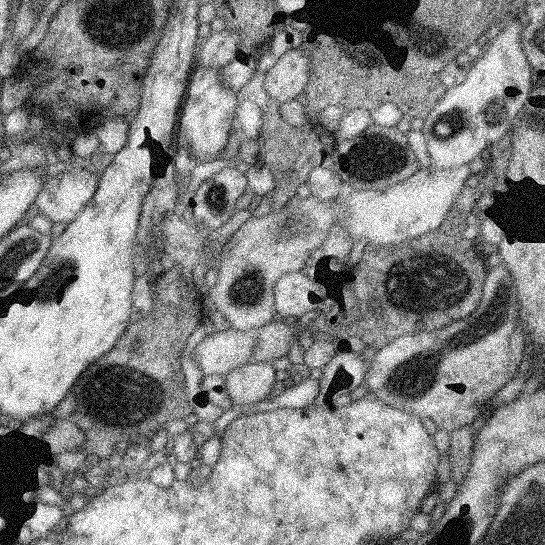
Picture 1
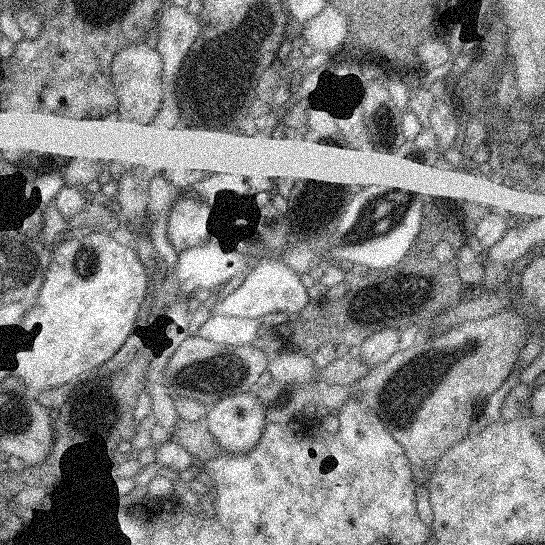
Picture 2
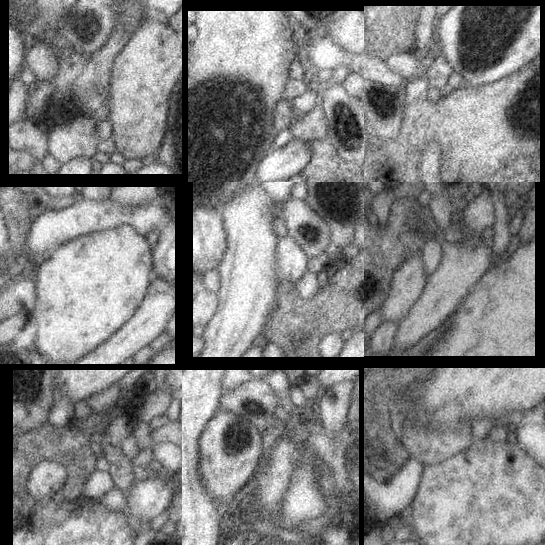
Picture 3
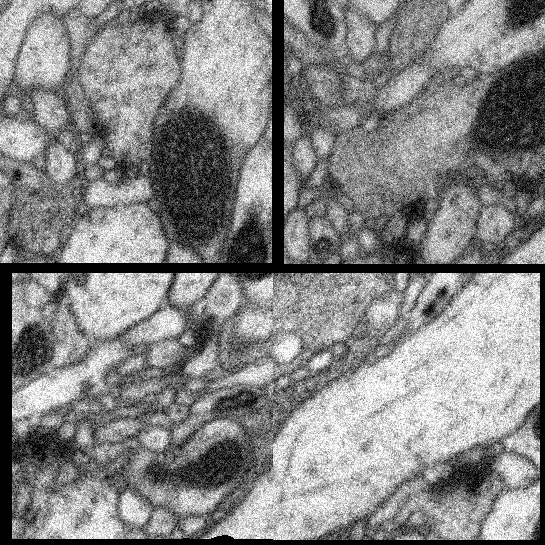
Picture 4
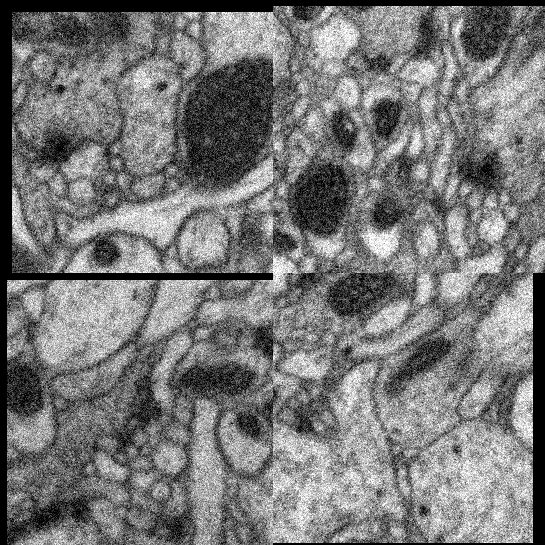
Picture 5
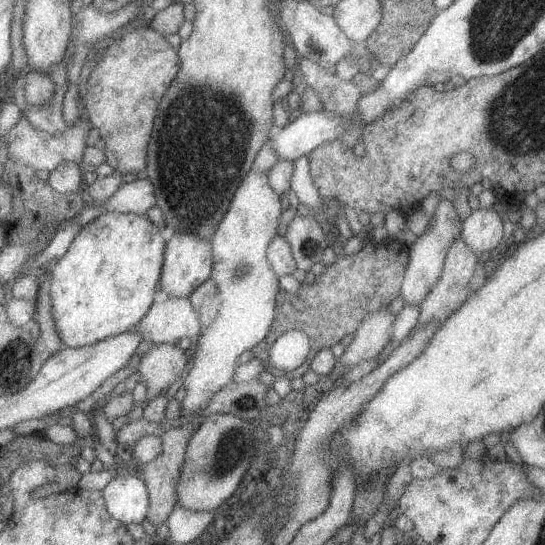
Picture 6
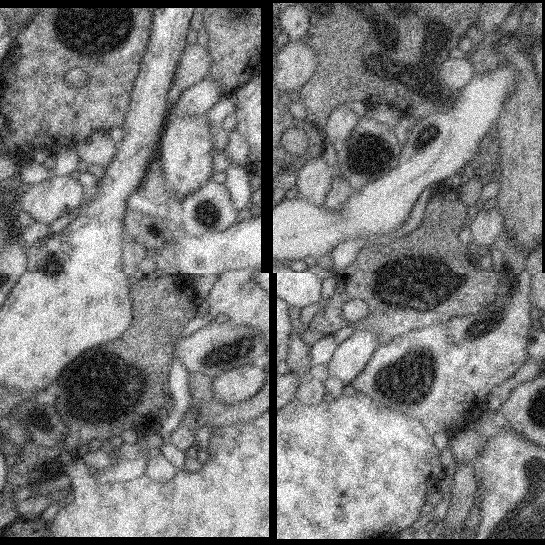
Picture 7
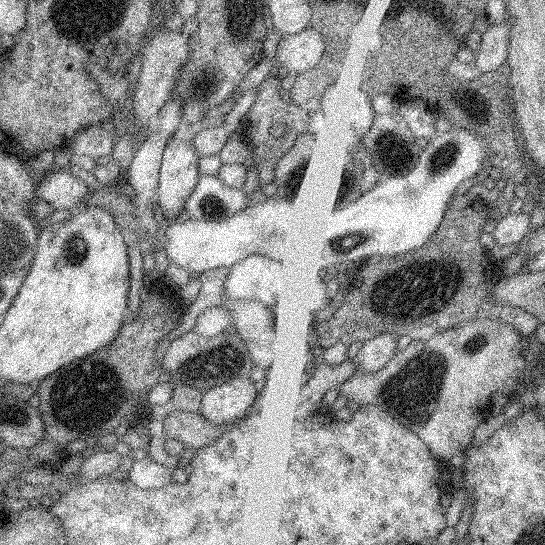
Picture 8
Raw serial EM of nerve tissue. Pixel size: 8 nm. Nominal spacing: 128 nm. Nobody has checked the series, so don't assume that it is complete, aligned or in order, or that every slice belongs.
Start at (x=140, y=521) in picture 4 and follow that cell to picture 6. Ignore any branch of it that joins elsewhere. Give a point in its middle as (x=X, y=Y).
(x=126, y=498)

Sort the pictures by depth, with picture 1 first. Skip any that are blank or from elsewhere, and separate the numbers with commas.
1, 7, 8, 2, 5, 3, 6, 4

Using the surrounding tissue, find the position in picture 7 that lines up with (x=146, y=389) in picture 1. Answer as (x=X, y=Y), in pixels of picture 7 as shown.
(x=142, y=381)

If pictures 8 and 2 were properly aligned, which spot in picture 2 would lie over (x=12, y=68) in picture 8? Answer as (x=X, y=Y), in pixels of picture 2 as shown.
(x=25, y=56)

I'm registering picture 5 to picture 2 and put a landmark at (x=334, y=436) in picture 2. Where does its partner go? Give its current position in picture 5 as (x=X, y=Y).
(x=323, y=423)

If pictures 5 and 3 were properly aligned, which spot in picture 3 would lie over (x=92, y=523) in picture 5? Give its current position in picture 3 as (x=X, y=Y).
(x=98, y=523)

